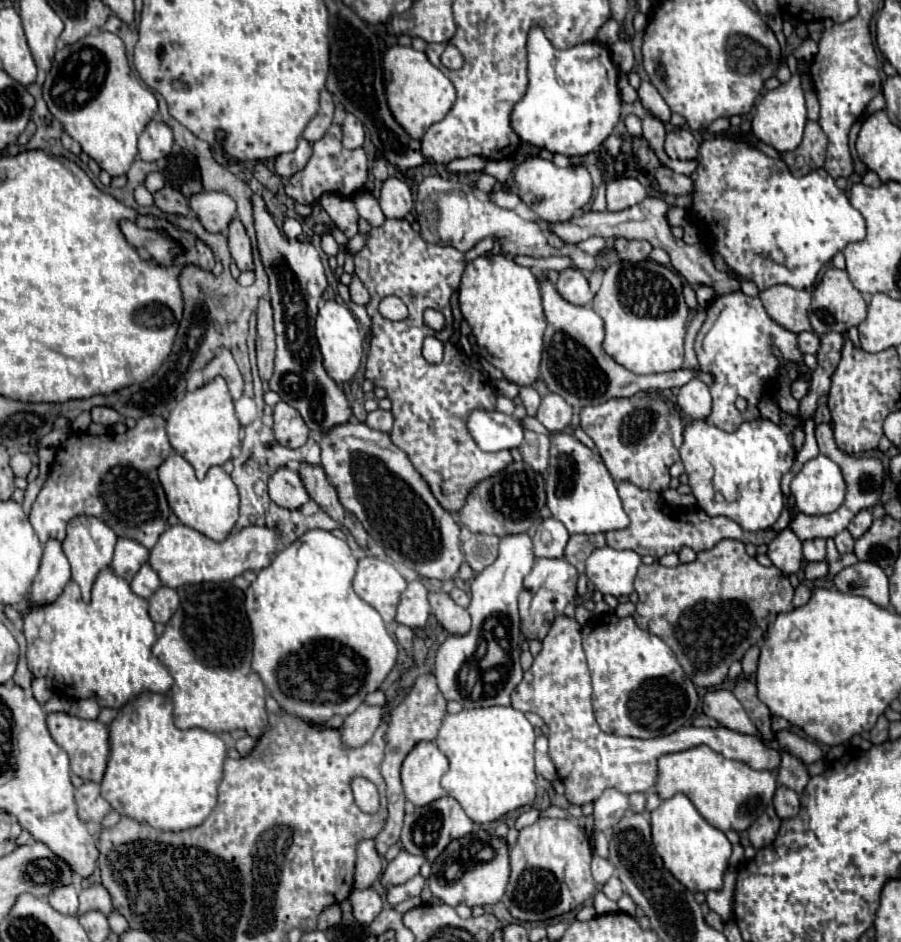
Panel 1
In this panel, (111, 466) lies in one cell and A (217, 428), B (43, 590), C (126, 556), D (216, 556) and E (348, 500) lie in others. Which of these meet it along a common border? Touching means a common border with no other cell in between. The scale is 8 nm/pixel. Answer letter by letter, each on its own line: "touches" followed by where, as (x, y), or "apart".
A: touches (167, 435)
B: touches (52, 538)
C: touches (134, 540)
D: touches (158, 538)
E: apart

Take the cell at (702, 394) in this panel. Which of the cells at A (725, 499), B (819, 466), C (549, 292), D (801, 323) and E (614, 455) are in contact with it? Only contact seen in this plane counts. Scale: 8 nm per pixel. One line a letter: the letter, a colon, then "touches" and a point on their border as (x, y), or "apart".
A: touches (698, 418)
B: apart
C: touches (689, 381)
D: apart
E: touches (677, 407)

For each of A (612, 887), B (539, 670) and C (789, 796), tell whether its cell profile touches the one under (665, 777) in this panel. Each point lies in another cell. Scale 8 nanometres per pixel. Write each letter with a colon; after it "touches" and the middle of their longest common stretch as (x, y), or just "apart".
A: apart
B: touches (713, 750)
C: touches (774, 794)

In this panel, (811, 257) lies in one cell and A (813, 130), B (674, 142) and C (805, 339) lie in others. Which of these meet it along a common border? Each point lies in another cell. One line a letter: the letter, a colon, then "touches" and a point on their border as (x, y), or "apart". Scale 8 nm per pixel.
A: touches (794, 173)
B: touches (697, 150)
C: apart

